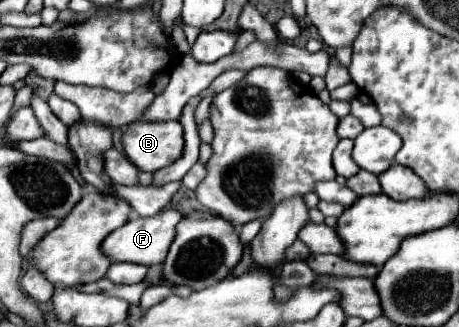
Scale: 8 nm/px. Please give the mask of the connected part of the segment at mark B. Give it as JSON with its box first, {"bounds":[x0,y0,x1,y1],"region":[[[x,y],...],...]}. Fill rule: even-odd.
{"bounds":[123,121,183,173],"region":[[[179,121],[131,123],[123,131],[123,147],[127,159],[139,169],[155,173],[181,157],[183,129]]]}

